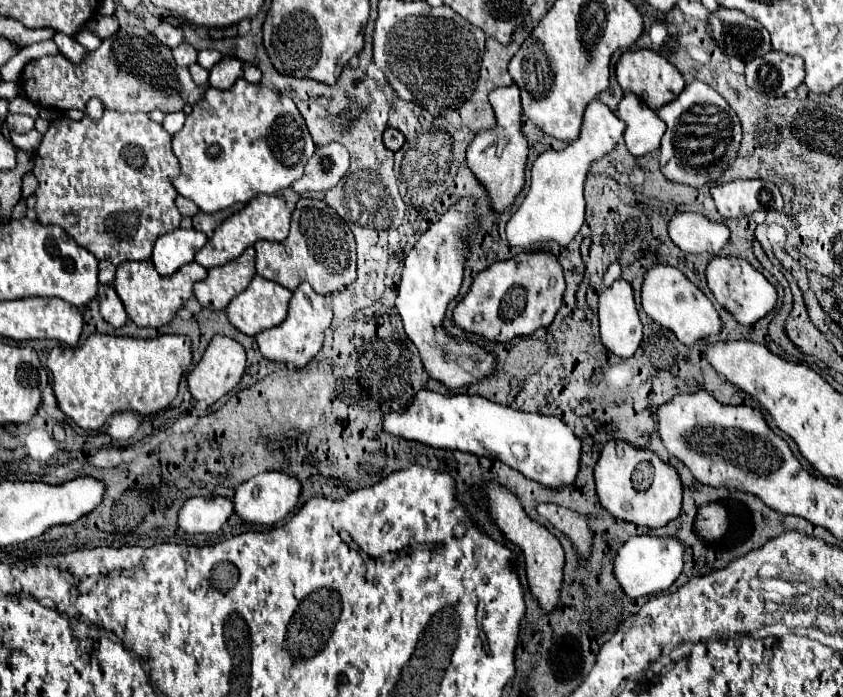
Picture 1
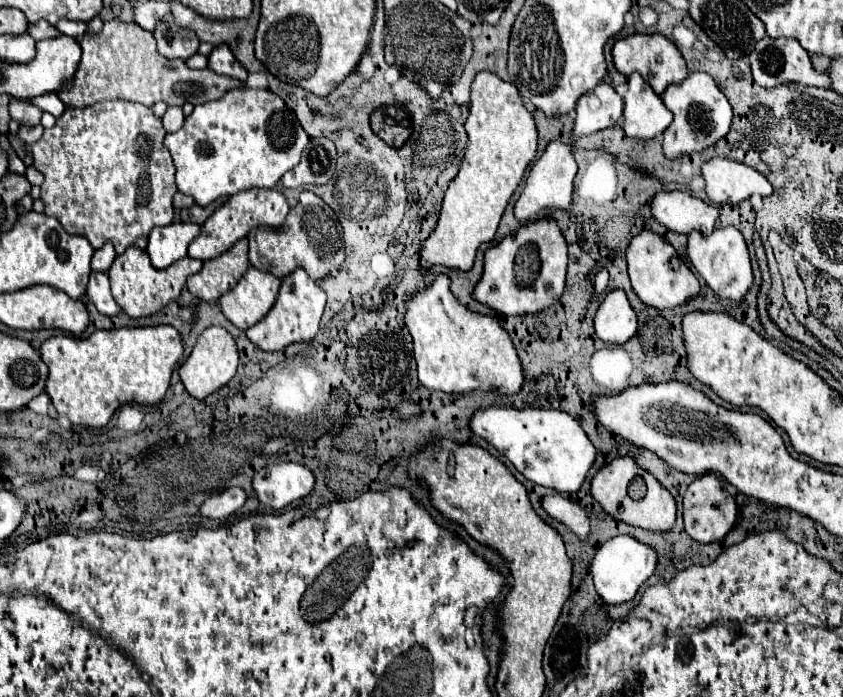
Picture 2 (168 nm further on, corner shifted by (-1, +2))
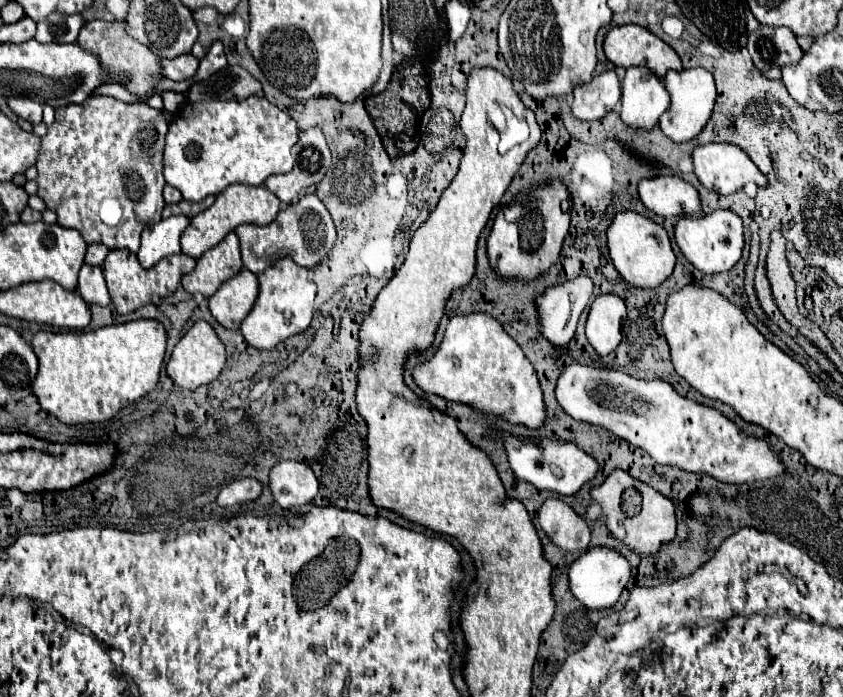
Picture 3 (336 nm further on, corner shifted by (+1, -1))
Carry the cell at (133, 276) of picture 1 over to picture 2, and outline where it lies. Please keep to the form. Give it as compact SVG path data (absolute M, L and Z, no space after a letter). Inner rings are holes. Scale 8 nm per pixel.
M128 247L124 253L120 253L114 259L112 267L108 269L108 277L110 277L114 301L120 305L120 309L130 317L144 317L160 311L170 301L176 301L182 287L186 285L186 279L198 273L200 269L202 269L202 261L192 257L182 257L180 261L172 263L166 269L154 269L150 259L146 257L146 251L138 247Z

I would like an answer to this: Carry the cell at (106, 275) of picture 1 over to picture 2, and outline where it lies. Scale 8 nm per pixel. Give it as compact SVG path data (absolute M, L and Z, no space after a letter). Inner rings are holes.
M106 243L102 249L96 249L94 257L92 257L92 271L108 271L114 257L116 257L116 253L114 253L112 243Z

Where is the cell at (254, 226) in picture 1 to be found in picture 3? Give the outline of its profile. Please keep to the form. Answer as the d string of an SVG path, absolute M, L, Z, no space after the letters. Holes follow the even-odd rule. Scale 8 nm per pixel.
M232 184L230 188L226 188L224 192L220 192L216 196L216 202L208 210L200 212L198 216L194 216L190 220L190 226L182 232L182 238L180 238L182 252L192 258L200 258L204 252L208 252L210 248L220 244L240 224L258 224L258 226L270 224L278 216L276 212L280 210L280 204L282 202L264 186L250 188L246 184Z

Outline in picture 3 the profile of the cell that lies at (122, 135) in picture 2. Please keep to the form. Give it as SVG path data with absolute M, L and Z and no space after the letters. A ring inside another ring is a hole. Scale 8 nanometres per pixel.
M112 96L88 98L82 104L70 104L56 110L56 120L48 128L48 134L42 138L38 150L38 196L46 202L46 208L56 212L58 224L62 228L74 228L82 234L86 244L100 242L110 250L126 248L138 252L140 234L146 224L158 222L162 218L162 208L166 206L162 190L166 186L162 174L162 148L168 132L168 124L162 118L160 110L150 108L146 102L128 104ZM104 198L114 198L122 206L122 218L116 226L108 226L100 220L100 202Z

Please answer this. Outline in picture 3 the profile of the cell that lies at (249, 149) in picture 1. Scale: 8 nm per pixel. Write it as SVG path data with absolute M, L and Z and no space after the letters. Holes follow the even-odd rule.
M248 96L244 100L210 100L210 102L196 102L196 104L184 104L184 108L176 114L176 118L170 122L168 134L166 134L166 148L164 148L164 178L170 186L178 188L184 196L184 200L188 202L200 202L210 194L220 194L224 188L232 186L232 184L248 184L248 186L262 186L264 180L272 174L282 174L282 172L290 172L290 168L294 166L292 160L292 146L298 142L298 124L280 108L276 108L274 104L270 104L264 96Z

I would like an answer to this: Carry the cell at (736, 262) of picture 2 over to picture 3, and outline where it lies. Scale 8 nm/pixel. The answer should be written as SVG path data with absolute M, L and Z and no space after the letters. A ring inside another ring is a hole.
M716 210L714 214L702 218L680 218L676 222L676 244L682 254L704 274L726 274L730 272L742 258L744 250L744 234L742 220L730 210Z

